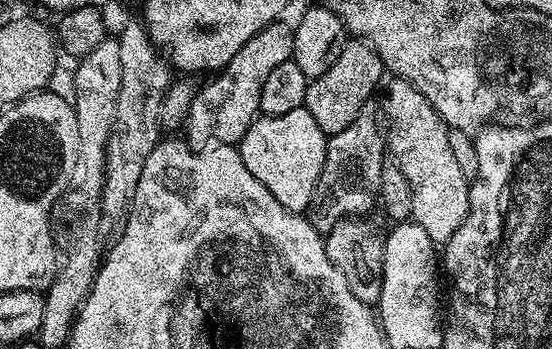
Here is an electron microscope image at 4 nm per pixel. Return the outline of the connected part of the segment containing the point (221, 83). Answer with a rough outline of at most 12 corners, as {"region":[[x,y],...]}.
{"region":[[289,23],[260,30],[195,91],[191,148],[241,145],[260,90],[293,57]]}

